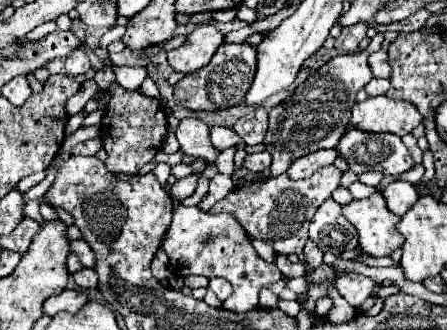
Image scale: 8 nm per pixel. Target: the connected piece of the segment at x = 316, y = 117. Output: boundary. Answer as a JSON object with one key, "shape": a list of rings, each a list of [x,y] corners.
{"shape":[[[383,33],[371,39],[371,45],[363,51],[351,55],[337,55],[329,59],[323,67],[313,71],[283,103],[269,111],[269,129],[265,135],[265,149],[271,153],[273,161],[269,167],[271,177],[277,177],[289,169],[289,165],[313,151],[333,149],[345,133],[351,117],[351,107],[355,103],[357,91],[373,77],[367,65],[367,57],[381,49]]]}

